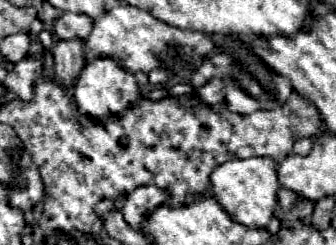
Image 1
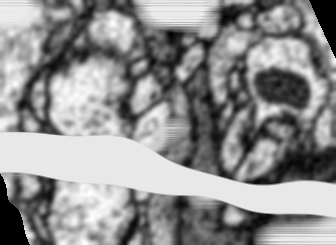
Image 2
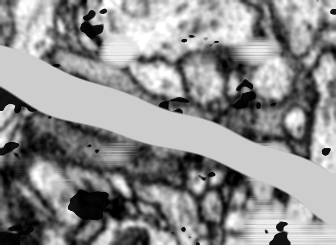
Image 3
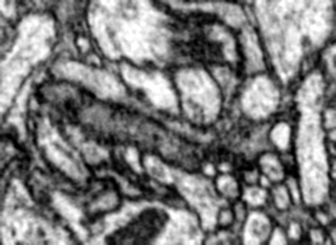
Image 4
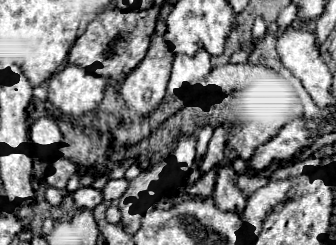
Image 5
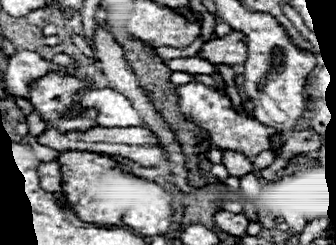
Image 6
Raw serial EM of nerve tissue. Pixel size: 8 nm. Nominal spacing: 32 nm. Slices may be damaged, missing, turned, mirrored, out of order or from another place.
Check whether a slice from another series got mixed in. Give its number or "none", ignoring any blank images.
1

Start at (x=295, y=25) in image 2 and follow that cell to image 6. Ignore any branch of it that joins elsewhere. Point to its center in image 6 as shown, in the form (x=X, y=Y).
(x=297, y=143)

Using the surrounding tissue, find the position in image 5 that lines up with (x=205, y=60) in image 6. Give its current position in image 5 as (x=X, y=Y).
(x=216, y=161)

